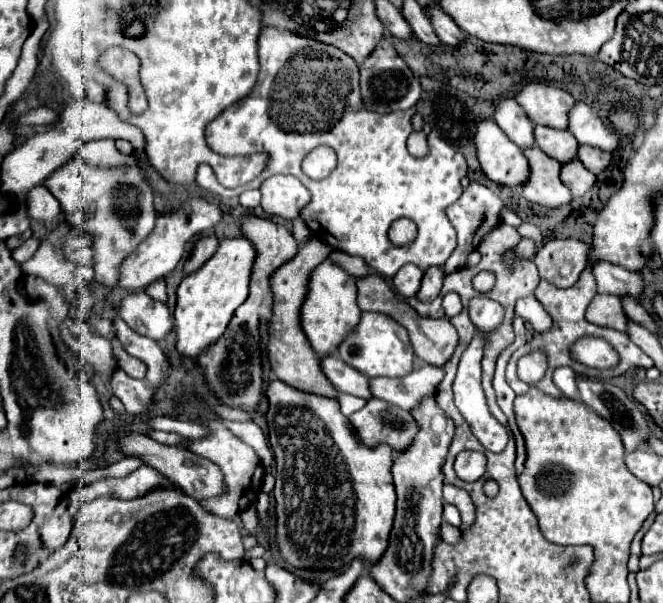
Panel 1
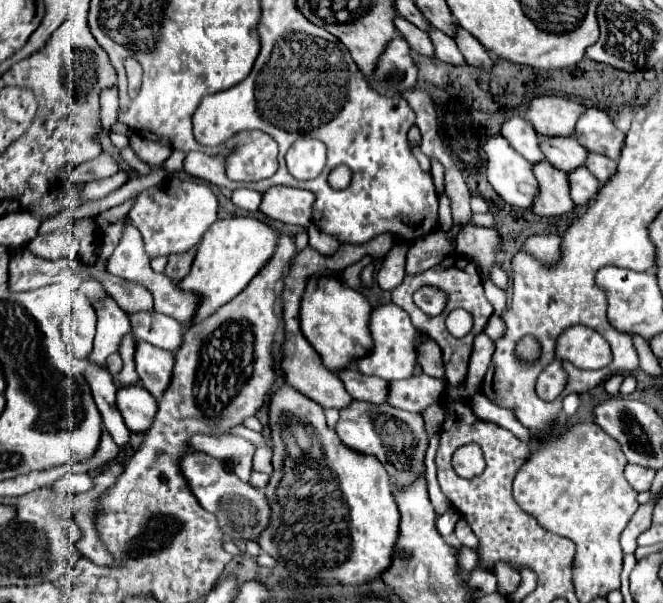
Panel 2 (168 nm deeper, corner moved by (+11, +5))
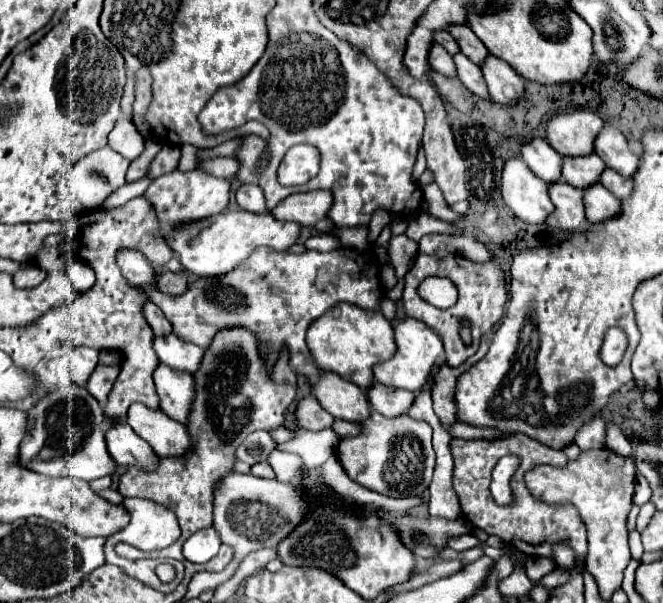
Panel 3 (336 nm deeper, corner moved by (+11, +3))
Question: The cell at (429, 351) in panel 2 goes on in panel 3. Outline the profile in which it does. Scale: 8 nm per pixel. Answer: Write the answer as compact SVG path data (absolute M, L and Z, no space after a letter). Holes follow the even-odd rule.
M482 339L478 351L471 356L465 363L453 369L449 365L443 365L439 369L439 373L435 375L435 383L433 383L433 389L431 389L431 395L433 395L433 409L435 409L435 415L439 417L439 421L443 425L453 425L457 423L457 405L455 405L455 399L453 399L453 391L455 391L455 381L457 377L472 367L477 361L482 359L488 351L488 345Z

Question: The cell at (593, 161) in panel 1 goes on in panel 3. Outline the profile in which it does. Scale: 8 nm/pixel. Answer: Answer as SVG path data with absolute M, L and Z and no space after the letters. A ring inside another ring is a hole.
M605 169L605 173L601 175L601 185L607 187L617 199L627 199L633 193L633 179L625 179L613 169Z

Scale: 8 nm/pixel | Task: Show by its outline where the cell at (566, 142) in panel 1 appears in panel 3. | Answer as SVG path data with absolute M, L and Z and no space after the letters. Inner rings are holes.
M595 153L573 159L563 157L563 179L577 189L589 189L593 183L599 183L601 171L605 171L605 163Z

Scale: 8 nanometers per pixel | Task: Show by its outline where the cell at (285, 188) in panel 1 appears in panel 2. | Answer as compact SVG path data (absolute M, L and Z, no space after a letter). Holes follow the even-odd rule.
M273 185L263 193L259 211L267 217L299 227L309 227L311 223L311 205L315 195L305 189L295 189L287 185Z

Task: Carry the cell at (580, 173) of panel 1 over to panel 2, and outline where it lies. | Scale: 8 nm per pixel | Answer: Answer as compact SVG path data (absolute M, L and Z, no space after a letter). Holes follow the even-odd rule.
M573 169L573 173L567 173L569 177L569 189L571 189L571 199L575 205L585 205L595 197L599 191L597 179L589 173L589 169Z

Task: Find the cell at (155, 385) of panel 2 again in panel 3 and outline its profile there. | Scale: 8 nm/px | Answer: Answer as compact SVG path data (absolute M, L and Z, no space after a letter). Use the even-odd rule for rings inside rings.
M159 363L153 377L157 395L161 397L161 411L185 425L189 407L193 405L193 377L183 371L173 371L163 363Z

